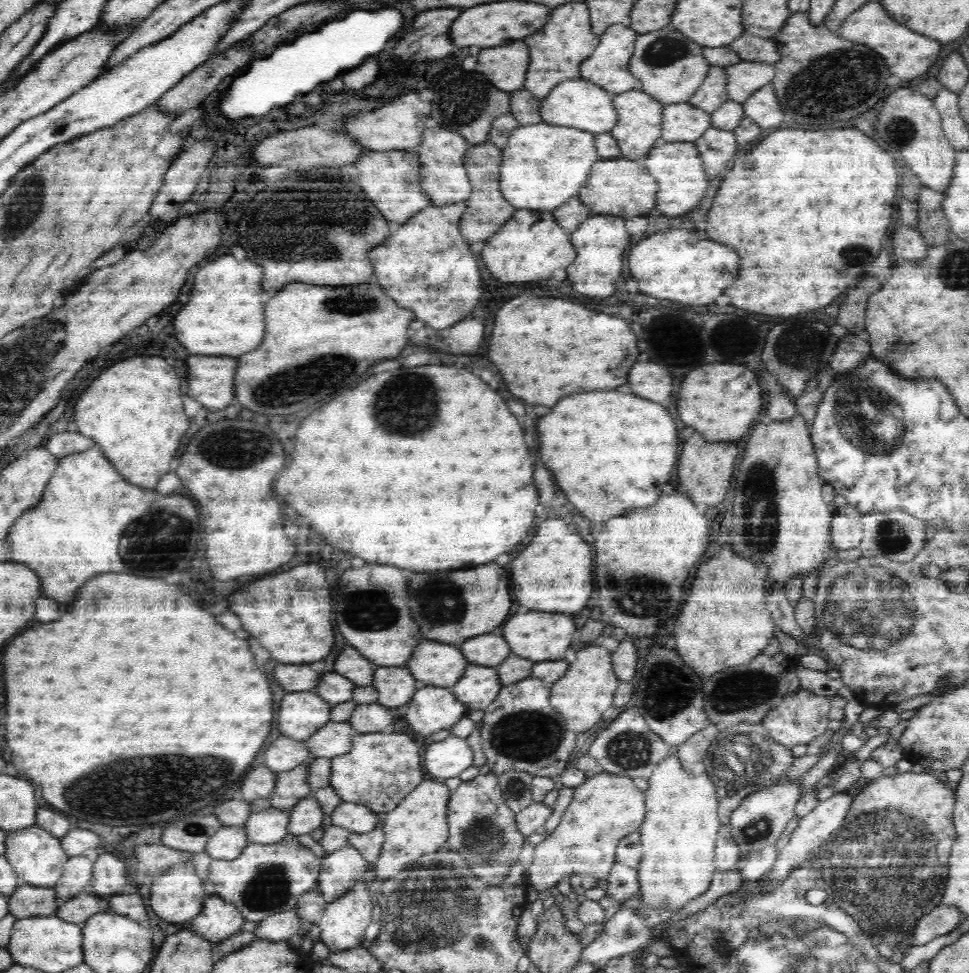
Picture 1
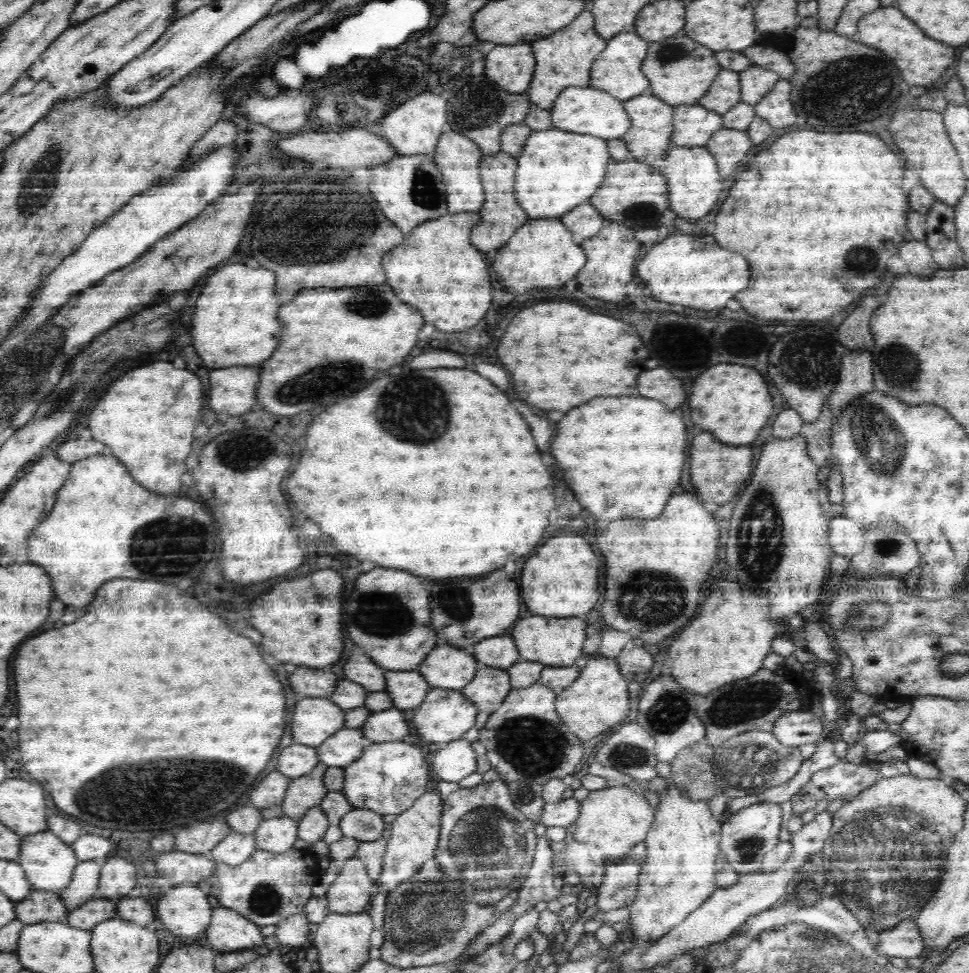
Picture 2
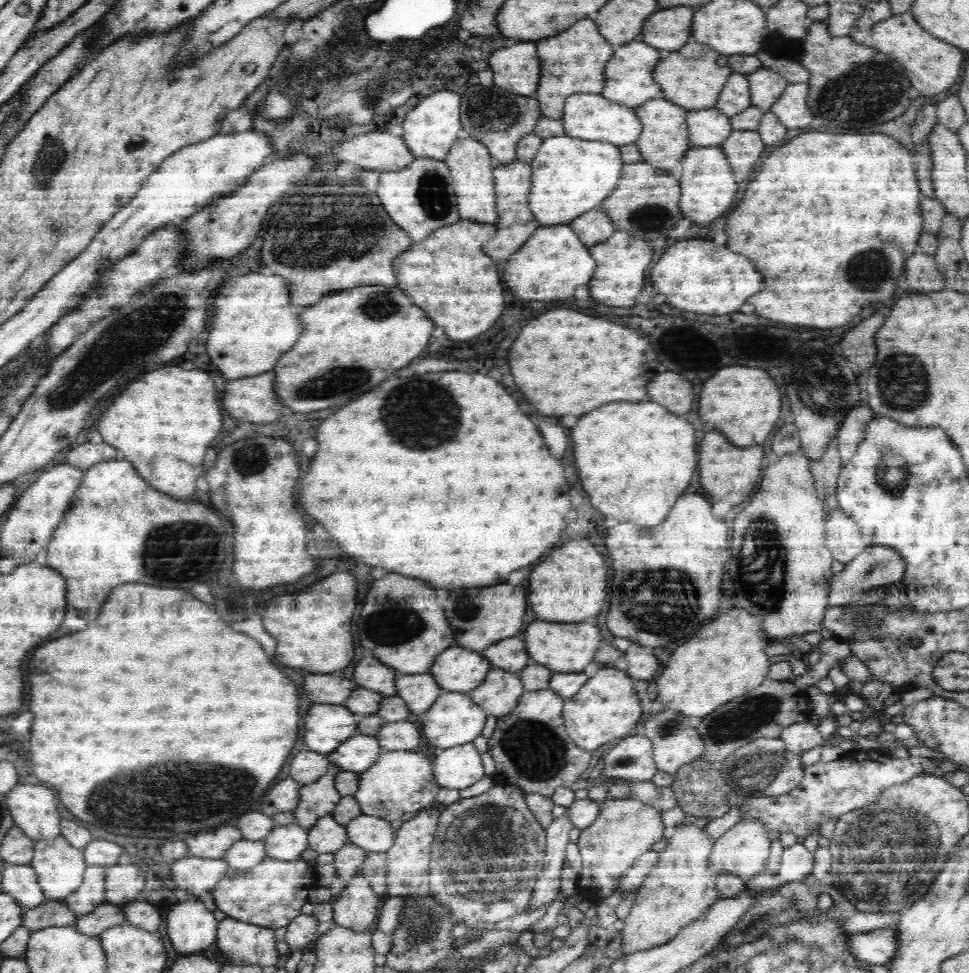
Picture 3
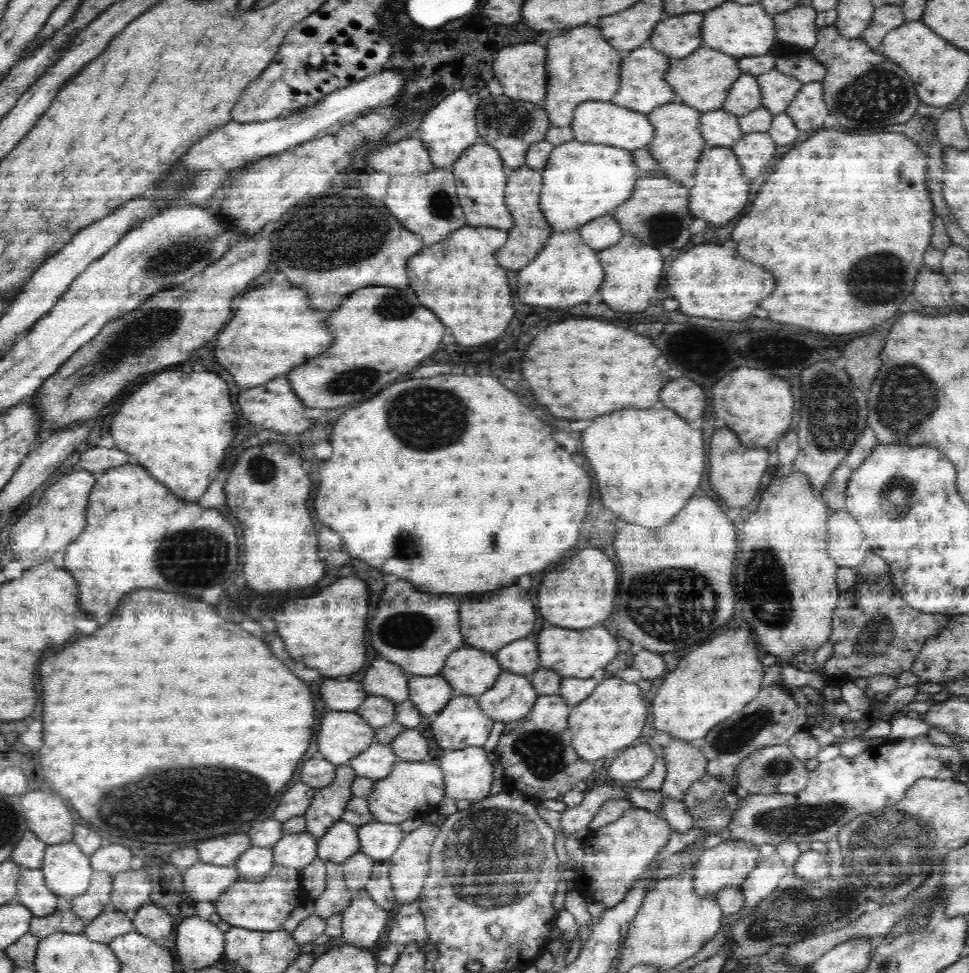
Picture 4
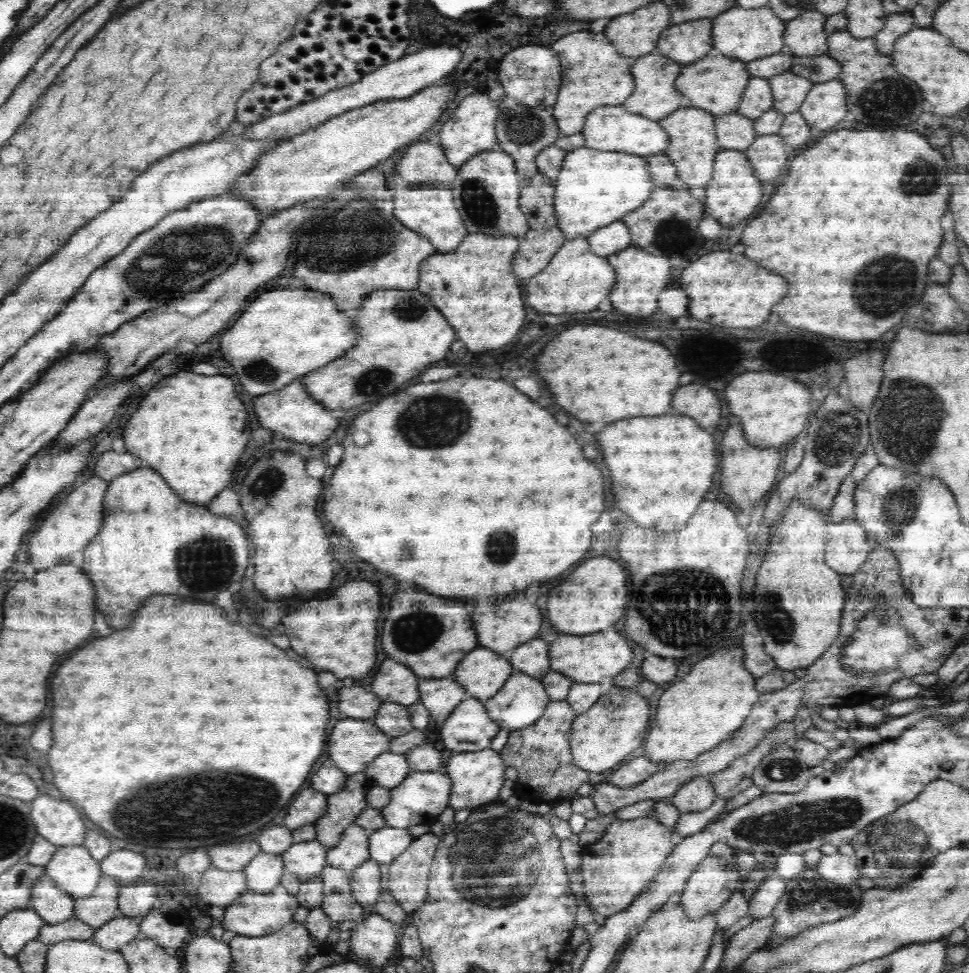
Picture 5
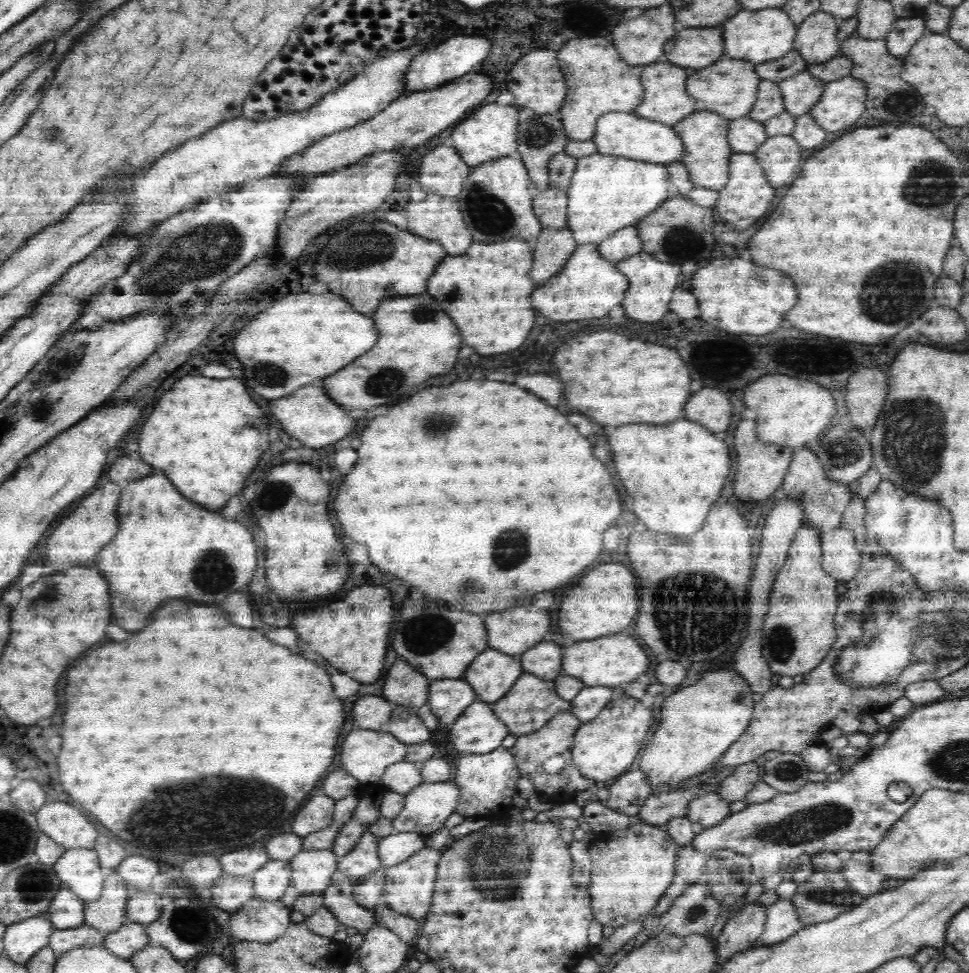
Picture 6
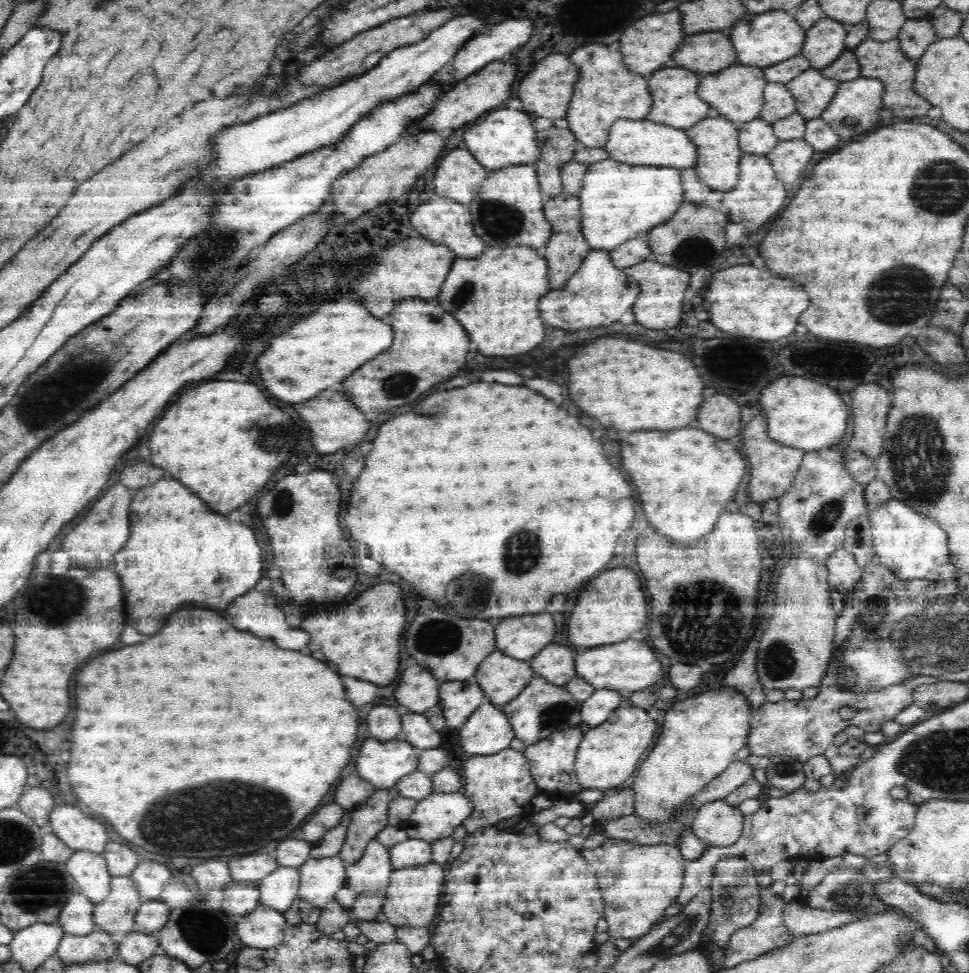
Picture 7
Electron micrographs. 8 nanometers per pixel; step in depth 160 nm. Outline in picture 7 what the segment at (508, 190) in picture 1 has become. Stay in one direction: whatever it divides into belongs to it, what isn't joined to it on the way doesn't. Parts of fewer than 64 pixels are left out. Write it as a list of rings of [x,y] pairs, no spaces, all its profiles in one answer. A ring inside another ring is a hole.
[[[612,158],[601,159],[600,162],[590,163],[585,171],[577,200],[580,201],[581,232],[584,240],[593,249],[610,251],[618,244],[634,238],[640,232],[649,232],[654,226],[660,226],[676,214],[677,207],[684,200],[684,187],[680,179],[680,170],[669,166],[634,166],[618,162]]]

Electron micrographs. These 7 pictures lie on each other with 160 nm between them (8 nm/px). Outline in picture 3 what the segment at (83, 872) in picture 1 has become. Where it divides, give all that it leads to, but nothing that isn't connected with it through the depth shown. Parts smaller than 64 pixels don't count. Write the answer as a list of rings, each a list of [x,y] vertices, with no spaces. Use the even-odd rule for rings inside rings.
[[[87,866],[78,890],[68,894],[64,902],[78,917],[88,914],[104,903],[106,870],[100,866]]]

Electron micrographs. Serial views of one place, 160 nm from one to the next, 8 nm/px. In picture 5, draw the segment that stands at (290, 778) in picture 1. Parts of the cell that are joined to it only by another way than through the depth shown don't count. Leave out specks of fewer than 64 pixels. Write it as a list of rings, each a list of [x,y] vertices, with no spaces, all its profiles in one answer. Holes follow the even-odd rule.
[[[365,773],[350,774],[336,794],[326,795],[326,812],[316,822],[317,842],[324,847],[336,846],[346,827],[355,825],[356,818],[369,807],[367,787],[371,782]]]

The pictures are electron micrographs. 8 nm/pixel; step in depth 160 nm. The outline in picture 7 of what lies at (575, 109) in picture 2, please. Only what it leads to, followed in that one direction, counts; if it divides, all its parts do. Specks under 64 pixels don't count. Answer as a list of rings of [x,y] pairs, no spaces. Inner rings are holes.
[[[618,118],[612,122],[604,150],[609,158],[634,166],[669,166],[691,168],[696,162],[696,145],[690,140],[684,129],[662,125],[650,119]]]

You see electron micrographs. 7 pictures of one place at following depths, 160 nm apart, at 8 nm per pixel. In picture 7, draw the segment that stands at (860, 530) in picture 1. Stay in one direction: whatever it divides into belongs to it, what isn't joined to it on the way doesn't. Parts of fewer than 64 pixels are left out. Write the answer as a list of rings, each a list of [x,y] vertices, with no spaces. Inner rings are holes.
[[[844,547],[834,550],[824,564],[828,569],[829,585],[842,594],[848,594],[848,590],[852,590],[862,578],[863,569],[858,566],[855,556]]]

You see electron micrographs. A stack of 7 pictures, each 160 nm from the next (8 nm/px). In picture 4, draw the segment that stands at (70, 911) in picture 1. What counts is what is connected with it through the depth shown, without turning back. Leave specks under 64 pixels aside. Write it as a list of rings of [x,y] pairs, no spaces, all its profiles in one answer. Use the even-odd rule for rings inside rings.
[[[113,907],[106,908],[96,918],[87,922],[84,934],[92,942],[108,945],[118,935],[135,930],[131,915],[129,914],[129,918],[126,918],[126,915],[126,912],[114,912]]]

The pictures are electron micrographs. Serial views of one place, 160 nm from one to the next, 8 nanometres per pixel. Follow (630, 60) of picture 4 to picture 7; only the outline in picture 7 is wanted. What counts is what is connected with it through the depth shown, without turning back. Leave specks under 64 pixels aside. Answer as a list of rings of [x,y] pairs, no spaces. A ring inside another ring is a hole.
[[[668,65],[654,71],[648,76],[647,81],[650,95],[652,95],[652,106],[649,107],[646,118],[655,123],[686,130],[713,113],[710,105],[700,100],[696,93],[700,79],[694,71],[684,67],[672,68]]]

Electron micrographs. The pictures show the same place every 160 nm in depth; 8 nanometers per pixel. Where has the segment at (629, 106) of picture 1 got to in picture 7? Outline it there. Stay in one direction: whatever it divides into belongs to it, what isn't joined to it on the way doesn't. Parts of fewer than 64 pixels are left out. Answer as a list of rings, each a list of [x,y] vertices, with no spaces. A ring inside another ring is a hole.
[[[717,113],[701,119],[694,127],[685,130],[690,140],[696,145],[696,162],[693,168],[700,180],[713,190],[730,191],[736,186],[738,179],[737,163],[743,152],[737,136],[738,124]]]

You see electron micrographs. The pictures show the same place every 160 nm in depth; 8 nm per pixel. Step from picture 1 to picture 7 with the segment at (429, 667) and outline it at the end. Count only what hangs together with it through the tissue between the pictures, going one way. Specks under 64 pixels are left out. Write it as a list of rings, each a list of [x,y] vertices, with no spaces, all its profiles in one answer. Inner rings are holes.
[[[496,650],[484,658],[474,681],[480,684],[487,702],[502,707],[516,698],[535,676],[528,661],[509,657]]]

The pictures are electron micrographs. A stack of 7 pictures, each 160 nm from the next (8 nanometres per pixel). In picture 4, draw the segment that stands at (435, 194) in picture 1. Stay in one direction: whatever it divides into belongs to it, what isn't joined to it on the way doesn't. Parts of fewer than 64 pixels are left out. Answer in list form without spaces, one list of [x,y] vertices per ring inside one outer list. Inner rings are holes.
[[[486,142],[466,147],[452,166],[455,191],[468,225],[496,227],[508,231],[513,226],[512,216],[504,204],[504,188],[508,169],[502,163],[500,153]]]

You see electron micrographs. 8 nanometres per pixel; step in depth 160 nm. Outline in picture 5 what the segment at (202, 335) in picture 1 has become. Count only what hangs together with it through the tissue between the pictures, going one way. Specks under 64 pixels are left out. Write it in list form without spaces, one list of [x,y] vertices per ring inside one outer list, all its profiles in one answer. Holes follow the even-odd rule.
[[[270,290],[260,296],[256,302],[248,306],[248,310],[238,318],[238,322],[222,336],[222,352],[226,352],[226,362],[234,366],[240,376],[240,382],[248,394],[268,394],[269,391],[280,390],[294,380],[301,380],[308,370],[318,370],[332,362],[332,358],[340,358],[344,350],[352,346],[352,330],[348,330],[348,316],[336,306],[332,306],[332,298],[326,294],[316,294],[312,290]]]

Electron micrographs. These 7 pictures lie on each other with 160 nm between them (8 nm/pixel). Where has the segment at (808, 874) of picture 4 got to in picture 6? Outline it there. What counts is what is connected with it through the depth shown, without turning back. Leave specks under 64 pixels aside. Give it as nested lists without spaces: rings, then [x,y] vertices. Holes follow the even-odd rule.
[[[850,858],[844,862],[841,870],[838,871],[845,877],[849,887],[864,897],[876,894],[878,891],[902,886],[905,880],[888,879],[870,869],[870,865],[857,862]]]

